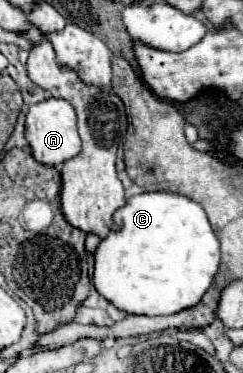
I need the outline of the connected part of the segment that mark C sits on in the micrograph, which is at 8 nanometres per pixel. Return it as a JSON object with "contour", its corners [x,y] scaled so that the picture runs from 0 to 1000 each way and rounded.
{"contour":[[[695,512],[580,517],[547,523],[498,560],[481,560],[465,592],[490,603],[490,619],[457,619],[407,651],[383,732],[383,764],[440,807],[539,845],[712,845],[802,823],[827,807],[901,727],[909,662],[819,544]]]}

